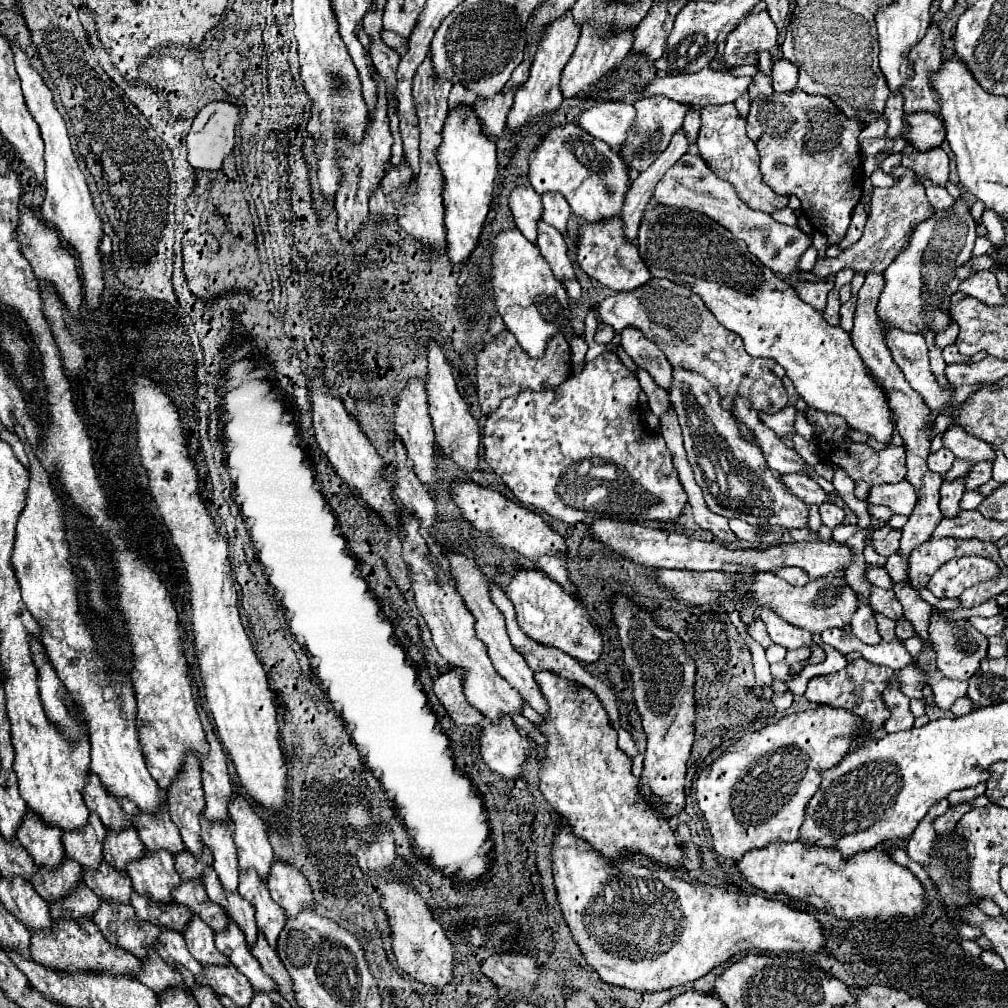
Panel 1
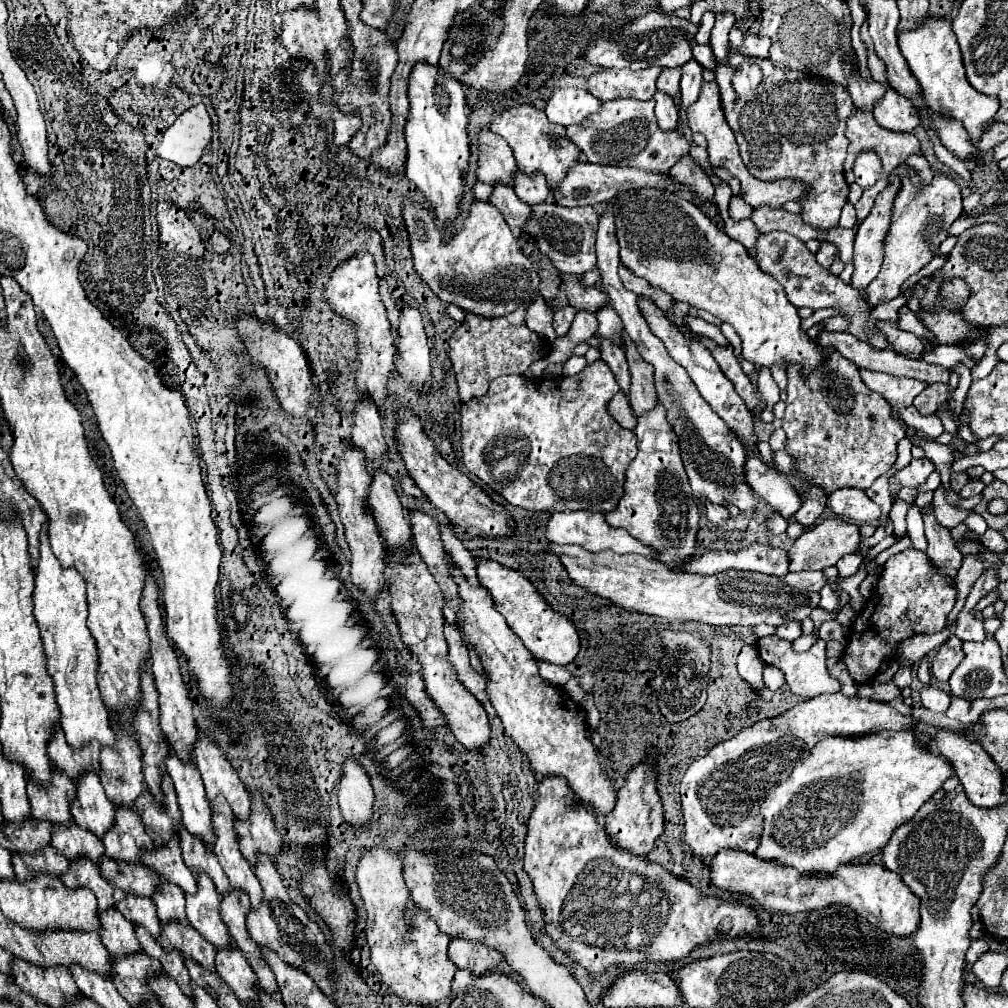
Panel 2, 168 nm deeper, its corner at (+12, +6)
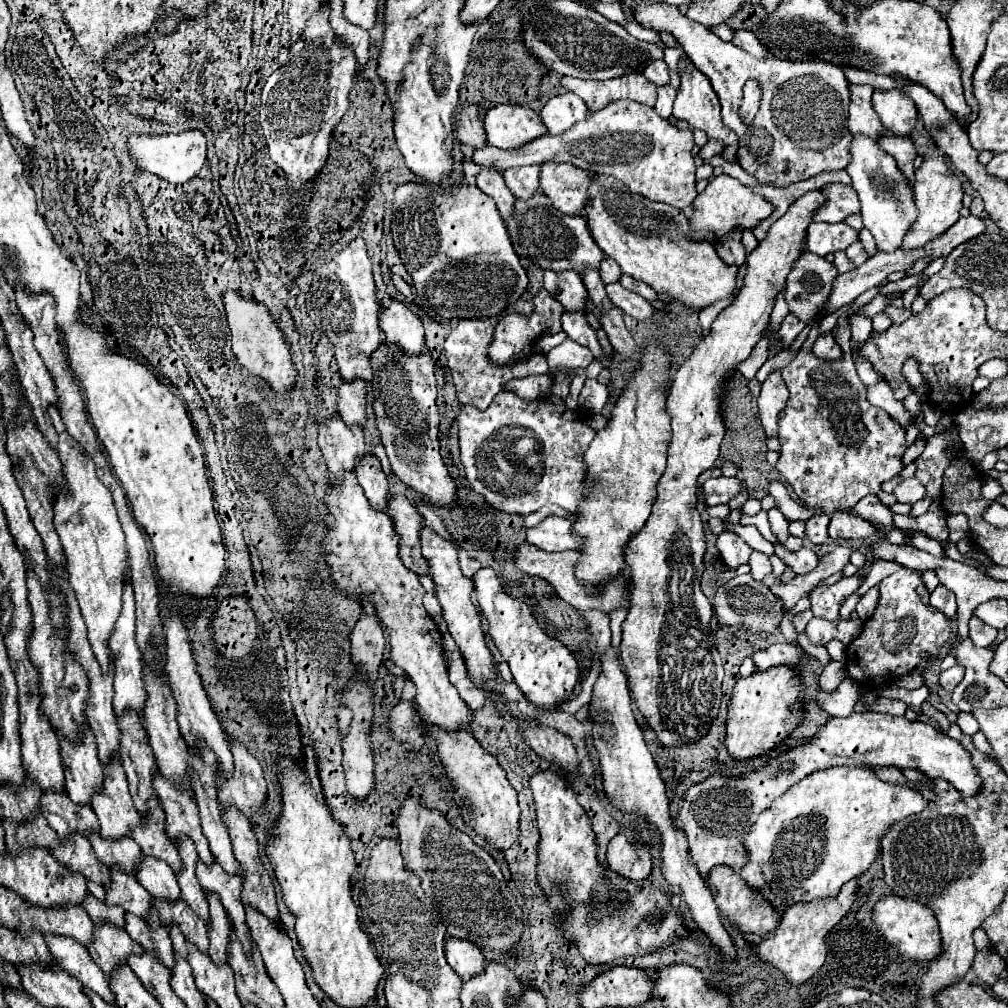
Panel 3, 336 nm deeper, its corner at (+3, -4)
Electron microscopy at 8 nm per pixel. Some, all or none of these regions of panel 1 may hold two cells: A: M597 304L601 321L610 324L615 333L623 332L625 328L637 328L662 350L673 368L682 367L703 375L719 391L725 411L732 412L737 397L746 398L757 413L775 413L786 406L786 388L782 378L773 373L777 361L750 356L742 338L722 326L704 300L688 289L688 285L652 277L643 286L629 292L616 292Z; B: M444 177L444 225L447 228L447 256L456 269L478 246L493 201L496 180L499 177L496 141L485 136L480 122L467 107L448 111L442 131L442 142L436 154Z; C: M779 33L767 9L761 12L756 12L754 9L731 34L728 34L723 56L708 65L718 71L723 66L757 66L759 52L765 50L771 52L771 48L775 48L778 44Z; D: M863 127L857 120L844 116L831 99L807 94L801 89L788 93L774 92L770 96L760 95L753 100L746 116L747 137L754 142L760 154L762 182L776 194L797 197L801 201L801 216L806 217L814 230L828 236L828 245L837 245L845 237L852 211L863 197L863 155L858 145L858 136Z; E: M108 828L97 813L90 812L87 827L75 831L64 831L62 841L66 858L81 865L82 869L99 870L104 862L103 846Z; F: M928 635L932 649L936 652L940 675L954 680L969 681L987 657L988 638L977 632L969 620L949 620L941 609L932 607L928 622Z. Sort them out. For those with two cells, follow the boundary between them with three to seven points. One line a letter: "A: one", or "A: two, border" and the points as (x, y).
A: one
B: one
C: one
D: one
E: one
F: one

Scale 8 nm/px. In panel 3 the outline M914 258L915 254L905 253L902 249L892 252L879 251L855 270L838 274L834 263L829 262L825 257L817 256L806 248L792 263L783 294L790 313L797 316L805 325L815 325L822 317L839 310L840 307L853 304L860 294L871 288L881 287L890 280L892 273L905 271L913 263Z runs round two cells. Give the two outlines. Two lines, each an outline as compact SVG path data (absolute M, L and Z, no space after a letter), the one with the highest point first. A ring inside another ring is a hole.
M807 248L792 263L783 288L783 294L790 309L790 313L799 318L805 325L815 325L822 317L824 307L827 307L828 298L832 293L833 283L838 273L834 263L825 257L817 256Z
M902 249L892 252L879 251L855 270L838 274L827 307L824 307L823 317L844 305L853 304L860 294L871 288L881 287L890 280L892 273L905 271L914 258L915 254L905 253Z

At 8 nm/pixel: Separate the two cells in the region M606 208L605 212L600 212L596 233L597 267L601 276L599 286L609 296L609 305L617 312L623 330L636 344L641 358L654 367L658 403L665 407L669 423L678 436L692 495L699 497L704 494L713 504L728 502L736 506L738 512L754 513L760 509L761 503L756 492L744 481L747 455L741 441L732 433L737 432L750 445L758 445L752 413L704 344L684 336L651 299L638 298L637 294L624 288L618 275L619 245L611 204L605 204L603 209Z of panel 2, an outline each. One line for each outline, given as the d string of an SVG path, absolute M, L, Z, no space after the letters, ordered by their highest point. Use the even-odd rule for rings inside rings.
M605 204L601 210L599 225L596 233L597 267L600 270L602 290L609 296L609 305L617 312L623 330L629 339L636 344L641 358L654 367L654 383L656 386L658 403L666 409L669 423L679 439L679 447L688 476L692 495L699 497L704 494L713 504L723 505L728 502L736 506L738 512L754 513L761 507L758 495L751 490L744 481L744 467L747 459L741 441L736 438L732 430L721 420L715 411L701 397L699 389L695 387L687 371L671 356L663 342L651 332L649 325L638 307L638 297L634 292L625 289L618 275L620 265L619 245L615 236L615 221L611 204Z
M644 297L638 299L639 312L642 313L649 328L661 342L667 348L668 356L671 356L672 360L675 360L680 366L685 368L687 375L691 377L695 387L699 389L701 397L705 399L705 402L711 406L715 411L715 414L725 421L725 424L734 432L745 439L750 445L758 445L758 437L753 431L753 419L752 413L748 410L748 406L744 400L741 399L740 394L735 391L732 382L727 379L725 374L721 372L715 359L708 348L704 344L695 340L693 337L684 336L683 332L679 331L675 323L672 323L671 319L657 308L657 306Z

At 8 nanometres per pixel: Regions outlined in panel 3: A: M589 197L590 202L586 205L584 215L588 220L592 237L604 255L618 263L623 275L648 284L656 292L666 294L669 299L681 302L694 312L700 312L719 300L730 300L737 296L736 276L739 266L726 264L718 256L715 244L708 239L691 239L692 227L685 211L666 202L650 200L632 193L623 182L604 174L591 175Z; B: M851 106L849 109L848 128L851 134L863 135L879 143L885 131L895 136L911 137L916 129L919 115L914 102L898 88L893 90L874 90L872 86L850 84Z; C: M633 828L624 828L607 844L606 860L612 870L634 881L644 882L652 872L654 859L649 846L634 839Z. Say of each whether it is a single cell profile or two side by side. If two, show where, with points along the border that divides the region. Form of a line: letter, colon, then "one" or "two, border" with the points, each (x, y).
A: one
B: two, border (874, 90), (871, 95), (872, 108), (885, 130)
C: one

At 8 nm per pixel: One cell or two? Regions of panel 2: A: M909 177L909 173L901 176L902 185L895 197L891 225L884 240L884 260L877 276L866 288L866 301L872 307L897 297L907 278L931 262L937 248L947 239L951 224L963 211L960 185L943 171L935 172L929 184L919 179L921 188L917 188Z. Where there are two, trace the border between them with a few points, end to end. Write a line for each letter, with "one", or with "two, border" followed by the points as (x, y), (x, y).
A: one

